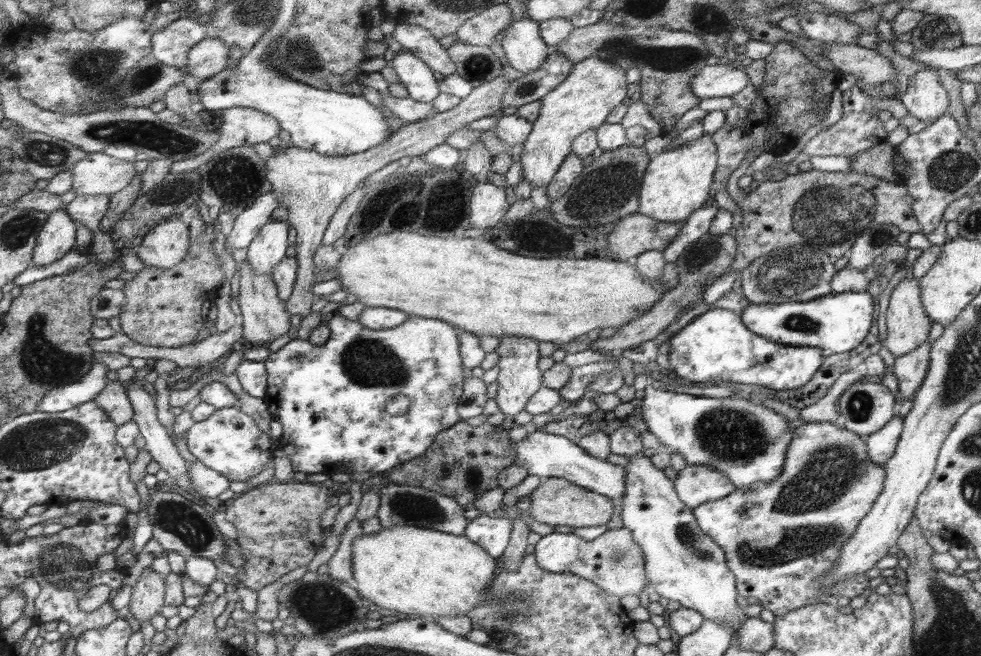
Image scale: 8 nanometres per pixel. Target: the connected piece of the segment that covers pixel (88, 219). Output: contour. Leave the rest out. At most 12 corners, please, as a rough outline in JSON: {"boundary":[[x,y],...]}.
{"boundary":[[76,196],[64,210],[93,233],[100,228],[109,196]]}

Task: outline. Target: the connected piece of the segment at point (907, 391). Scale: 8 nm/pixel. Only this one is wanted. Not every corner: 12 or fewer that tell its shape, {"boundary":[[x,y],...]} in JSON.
{"boundary":[[930,339],[895,358],[895,400],[915,398],[931,364]]}

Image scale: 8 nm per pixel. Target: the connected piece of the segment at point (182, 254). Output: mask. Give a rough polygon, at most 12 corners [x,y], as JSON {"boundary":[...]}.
{"boundary":[[170,216],[142,237],[146,267],[172,269],[187,258],[189,225]]}

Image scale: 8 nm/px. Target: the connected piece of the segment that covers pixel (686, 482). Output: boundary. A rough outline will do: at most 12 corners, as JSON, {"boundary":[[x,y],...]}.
{"boundary":[[687,464],[674,483],[693,510],[736,490],[724,472]]}

